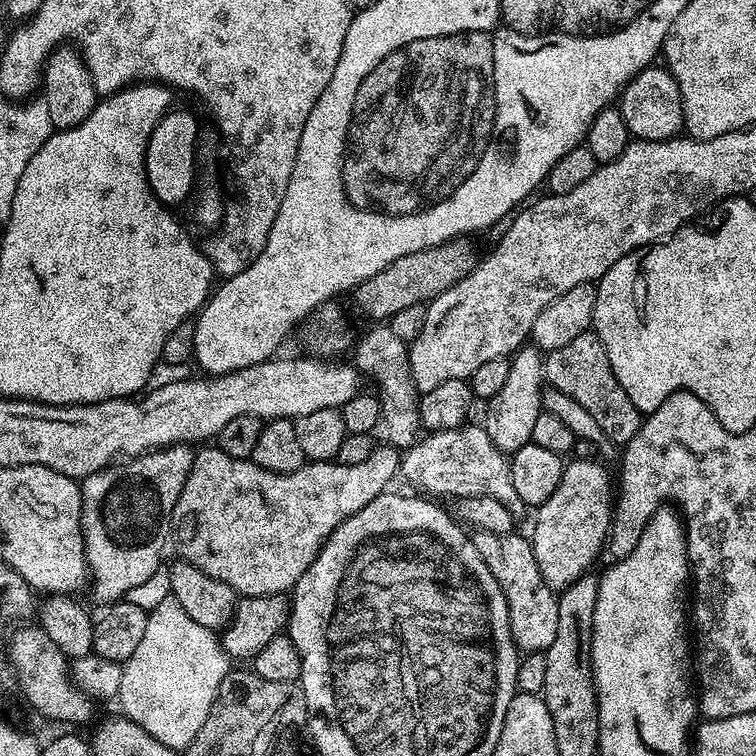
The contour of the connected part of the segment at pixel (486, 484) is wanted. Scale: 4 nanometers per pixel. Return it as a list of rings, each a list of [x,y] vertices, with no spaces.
[[[465,426],[433,432],[425,435],[413,448],[403,453],[398,469],[414,487],[429,488],[438,496],[485,496],[494,498],[506,506],[513,521],[520,522],[526,513],[526,505],[514,491],[514,482],[510,478],[509,457],[490,442],[490,434],[482,426]]]

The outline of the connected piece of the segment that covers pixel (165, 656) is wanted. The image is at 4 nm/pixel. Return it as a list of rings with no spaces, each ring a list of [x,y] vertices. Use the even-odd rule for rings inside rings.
[[[171,598],[157,602],[148,612],[146,630],[142,634],[142,642],[134,649],[134,654],[122,665],[122,682],[118,704],[121,704],[123,715],[133,720],[146,734],[158,738],[166,746],[177,750],[187,749],[188,743],[202,730],[202,722],[206,722],[206,714],[210,714],[210,706],[218,694],[218,686],[227,678],[230,671],[230,657],[224,651],[221,637],[206,626],[198,626],[182,606]]]

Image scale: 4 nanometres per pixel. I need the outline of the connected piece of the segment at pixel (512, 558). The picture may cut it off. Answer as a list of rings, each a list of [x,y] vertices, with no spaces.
[[[473,531],[471,537],[478,554],[482,554],[482,562],[490,566],[490,574],[494,574],[494,582],[498,582],[506,598],[512,640],[517,649],[524,654],[545,653],[550,642],[554,642],[554,634],[558,634],[558,596],[542,578],[542,570],[538,570],[531,539],[527,535],[519,536],[518,532],[490,534]]]

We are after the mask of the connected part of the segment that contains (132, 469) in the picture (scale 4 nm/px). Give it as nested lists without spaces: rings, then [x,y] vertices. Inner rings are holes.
[[[173,446],[171,448],[157,448],[151,452],[145,452],[144,455],[129,459],[127,462],[116,462],[101,472],[95,472],[84,477],[80,484],[80,498],[82,506],[80,510],[80,529],[84,535],[84,562],[87,571],[90,573],[90,584],[92,580],[92,596],[96,600],[101,600],[104,606],[111,606],[117,602],[123,601],[127,592],[132,592],[135,588],[140,588],[156,571],[160,568],[160,555],[164,552],[164,547],[170,544],[170,529],[172,527],[172,511],[182,494],[182,486],[186,486],[186,478],[192,469],[192,458],[194,452],[188,446]]]

